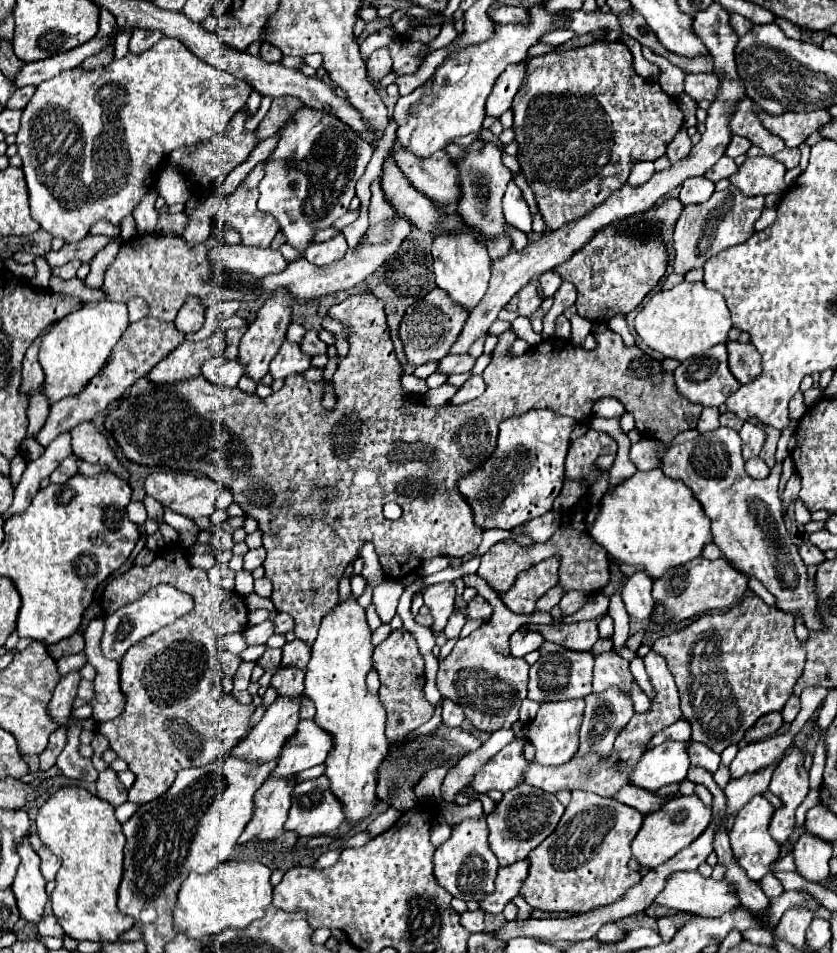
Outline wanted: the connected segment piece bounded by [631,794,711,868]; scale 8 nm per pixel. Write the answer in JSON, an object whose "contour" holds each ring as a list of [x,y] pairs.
{"contour":[[[695,794],[681,796],[673,802],[667,802],[661,810],[645,816],[643,826],[631,844],[633,856],[643,868],[659,866],[661,862],[673,858],[679,850],[687,848],[693,840],[697,840],[709,824],[711,824],[711,808],[707,808]]]}

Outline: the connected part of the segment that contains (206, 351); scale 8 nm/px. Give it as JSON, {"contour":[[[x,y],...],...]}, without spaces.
{"contour":[[[223,332],[211,334],[205,342],[185,340],[177,350],[173,350],[157,366],[153,366],[153,370],[149,372],[149,378],[159,384],[195,378],[201,374],[201,366],[209,358],[223,354],[223,348],[225,348]]]}

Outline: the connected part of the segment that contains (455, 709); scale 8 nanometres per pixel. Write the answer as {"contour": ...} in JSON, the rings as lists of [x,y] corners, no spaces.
{"contour":[[[451,700],[443,702],[443,724],[447,724],[447,726],[459,726],[463,722],[463,718],[465,716],[463,716],[461,706],[457,706]]]}

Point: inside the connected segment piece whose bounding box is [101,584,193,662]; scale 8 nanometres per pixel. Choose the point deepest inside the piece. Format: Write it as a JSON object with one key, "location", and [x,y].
{"location":[126,626]}

